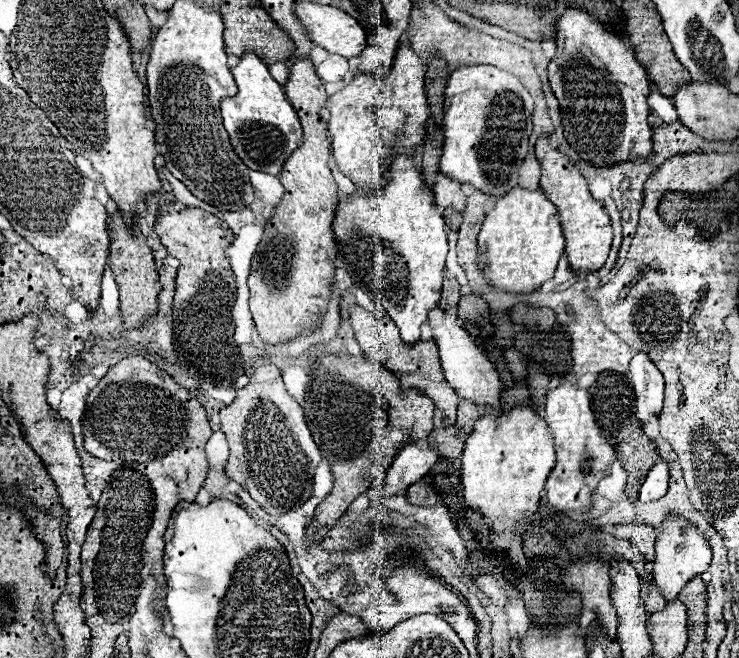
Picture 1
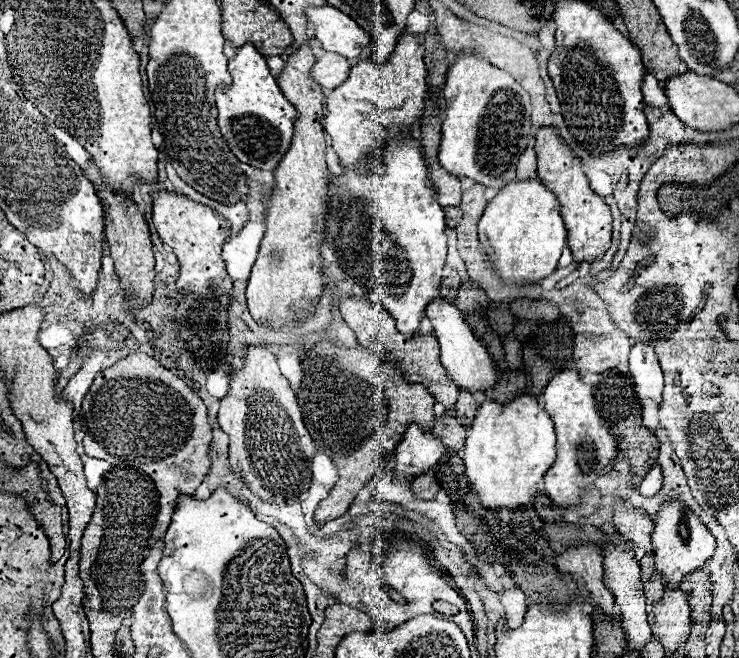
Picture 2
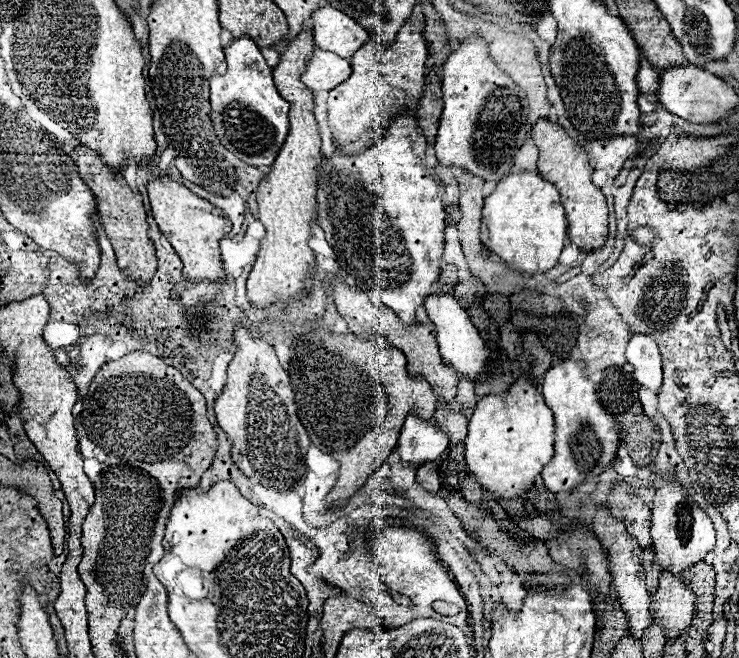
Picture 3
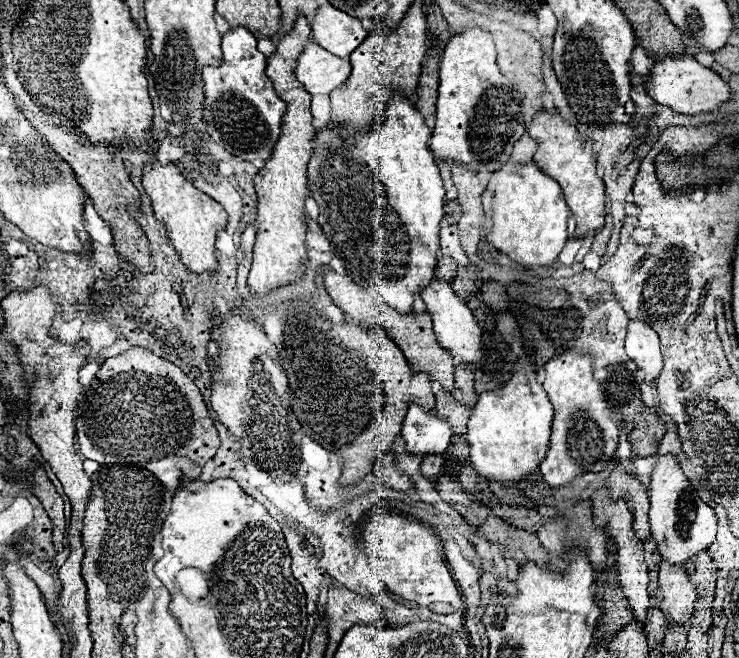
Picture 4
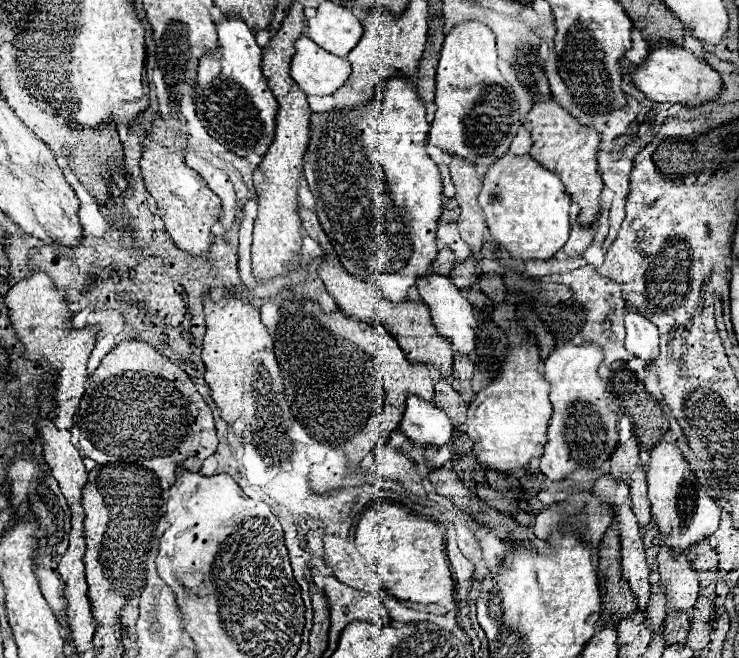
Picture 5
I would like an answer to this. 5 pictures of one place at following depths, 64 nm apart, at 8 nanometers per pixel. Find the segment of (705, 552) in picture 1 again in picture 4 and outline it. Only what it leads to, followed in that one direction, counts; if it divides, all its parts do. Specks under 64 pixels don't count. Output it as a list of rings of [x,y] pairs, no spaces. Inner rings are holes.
[[[664,454],[656,460],[650,478],[650,530],[664,560],[670,564],[684,564],[700,550],[706,550],[716,538],[716,512],[698,498],[690,480],[684,476],[674,454]]]

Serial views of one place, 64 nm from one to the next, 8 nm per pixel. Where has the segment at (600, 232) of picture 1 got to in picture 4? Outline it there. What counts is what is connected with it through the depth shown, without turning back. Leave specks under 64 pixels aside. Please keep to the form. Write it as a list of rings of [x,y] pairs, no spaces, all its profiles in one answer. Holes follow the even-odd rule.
[[[548,110],[534,114],[528,126],[528,134],[538,142],[534,162],[544,174],[552,176],[562,186],[566,204],[576,216],[576,236],[592,236],[594,230],[600,230],[604,226],[604,216],[606,216],[604,184],[596,174],[592,140],[582,140],[576,126],[568,124],[558,112],[548,112]]]

